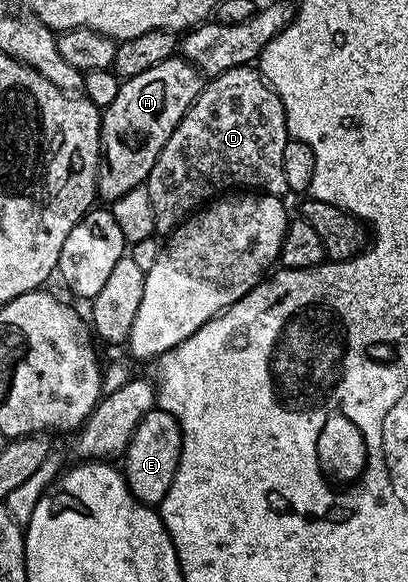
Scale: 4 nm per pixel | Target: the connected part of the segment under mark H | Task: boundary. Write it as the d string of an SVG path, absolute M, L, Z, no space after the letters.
M180 56L163 60L163 64L155 64L155 68L147 68L147 72L139 72L139 76L131 76L122 81L119 96L115 96L111 105L104 107L101 116L101 163L97 169L98 199L106 198L106 203L112 204L119 196L127 196L127 192L131 192L136 186L145 185L151 168L155 168L155 160L159 160L159 152L163 152L163 144L171 140L171 132L175 132L187 108L195 104L202 85L201 71Z

